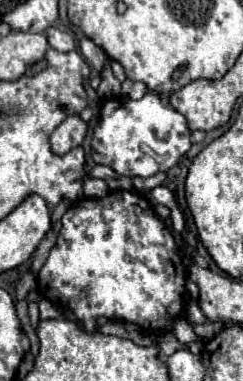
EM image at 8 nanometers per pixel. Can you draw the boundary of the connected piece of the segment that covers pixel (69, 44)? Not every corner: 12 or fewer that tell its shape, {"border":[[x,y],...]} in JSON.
{"border":[[58,27],[46,31],[50,47],[74,51],[74,37]]}

